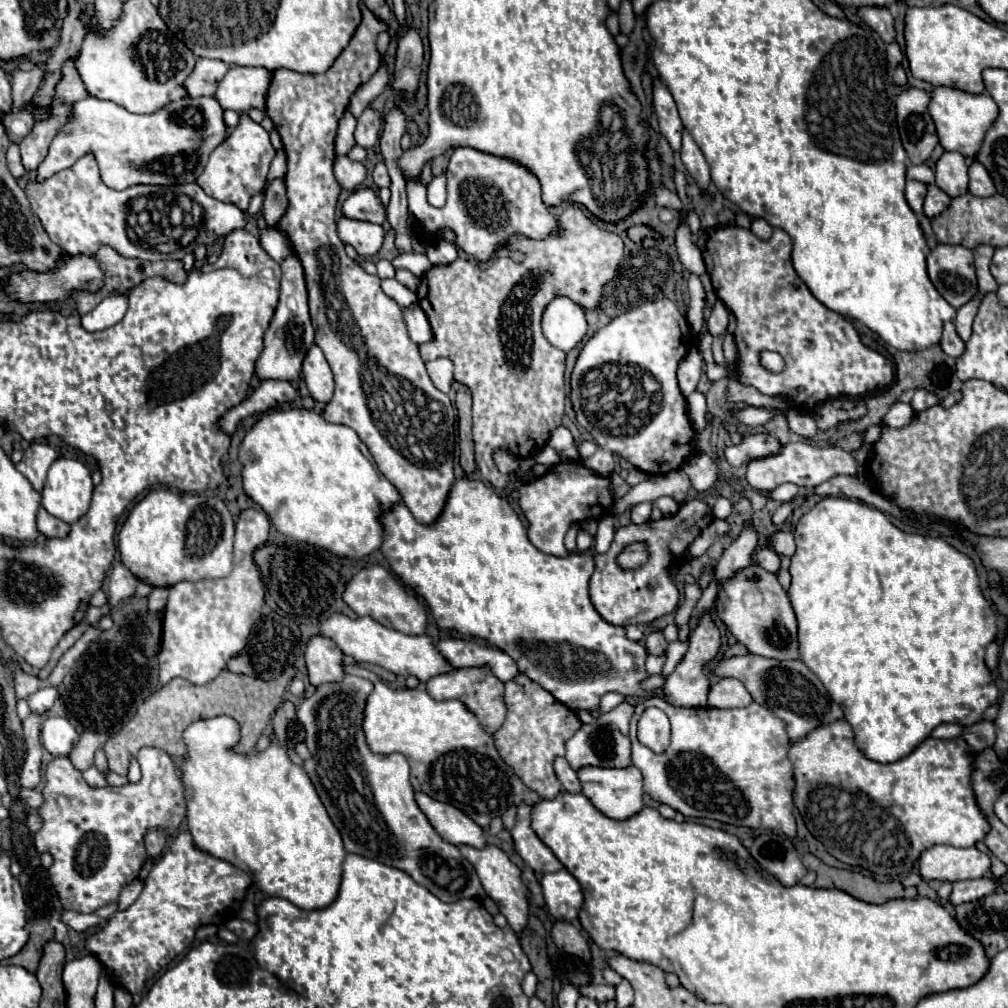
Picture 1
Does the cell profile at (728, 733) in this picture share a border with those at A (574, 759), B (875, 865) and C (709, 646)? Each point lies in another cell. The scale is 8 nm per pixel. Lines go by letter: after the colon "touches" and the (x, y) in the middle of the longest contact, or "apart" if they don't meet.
A: touches (629, 737)
B: touches (792, 775)
C: touches (680, 706)

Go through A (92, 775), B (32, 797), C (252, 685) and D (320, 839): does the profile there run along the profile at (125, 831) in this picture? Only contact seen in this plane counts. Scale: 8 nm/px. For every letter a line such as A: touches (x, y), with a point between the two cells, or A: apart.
A: touches (89, 784)
B: touches (42, 799)
C: touches (156, 748)
D: touches (183, 788)

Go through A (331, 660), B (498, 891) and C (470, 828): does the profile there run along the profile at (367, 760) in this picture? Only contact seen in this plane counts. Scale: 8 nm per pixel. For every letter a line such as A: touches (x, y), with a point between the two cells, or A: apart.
A: touches (333, 681)
B: touches (473, 868)
C: touches (431, 823)

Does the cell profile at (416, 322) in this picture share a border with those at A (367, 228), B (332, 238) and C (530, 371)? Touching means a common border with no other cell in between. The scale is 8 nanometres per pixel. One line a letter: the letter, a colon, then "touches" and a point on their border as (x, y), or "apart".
A: apart
B: touches (407, 329)
C: touches (428, 321)

